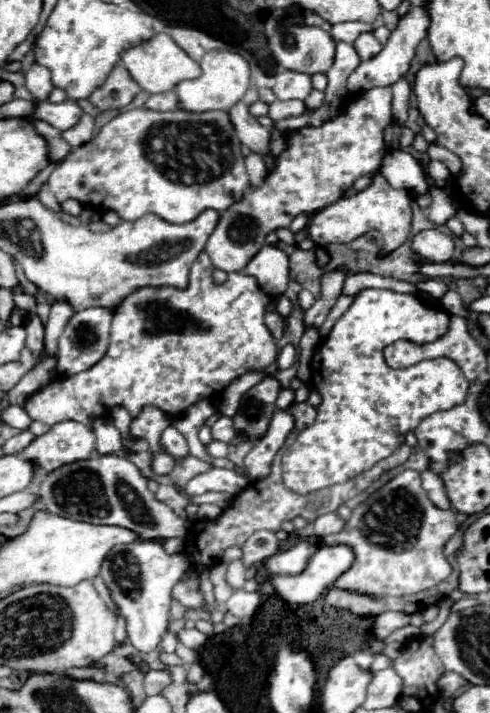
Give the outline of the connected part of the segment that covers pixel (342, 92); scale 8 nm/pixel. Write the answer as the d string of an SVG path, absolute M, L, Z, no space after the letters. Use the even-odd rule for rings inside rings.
M336 42L336 54L334 54L334 64L332 68L326 72L328 76L328 88L326 88L326 102L322 108L318 108L316 112L310 114L302 114L298 118L288 118L288 120L280 120L274 124L274 130L280 132L290 132L292 128L304 128L308 124L316 126L322 124L324 120L330 120L332 116L336 116L340 102L346 98L348 90L346 90L346 80L348 76L358 68L360 64L360 56L354 50L352 44L344 44L344 42Z

